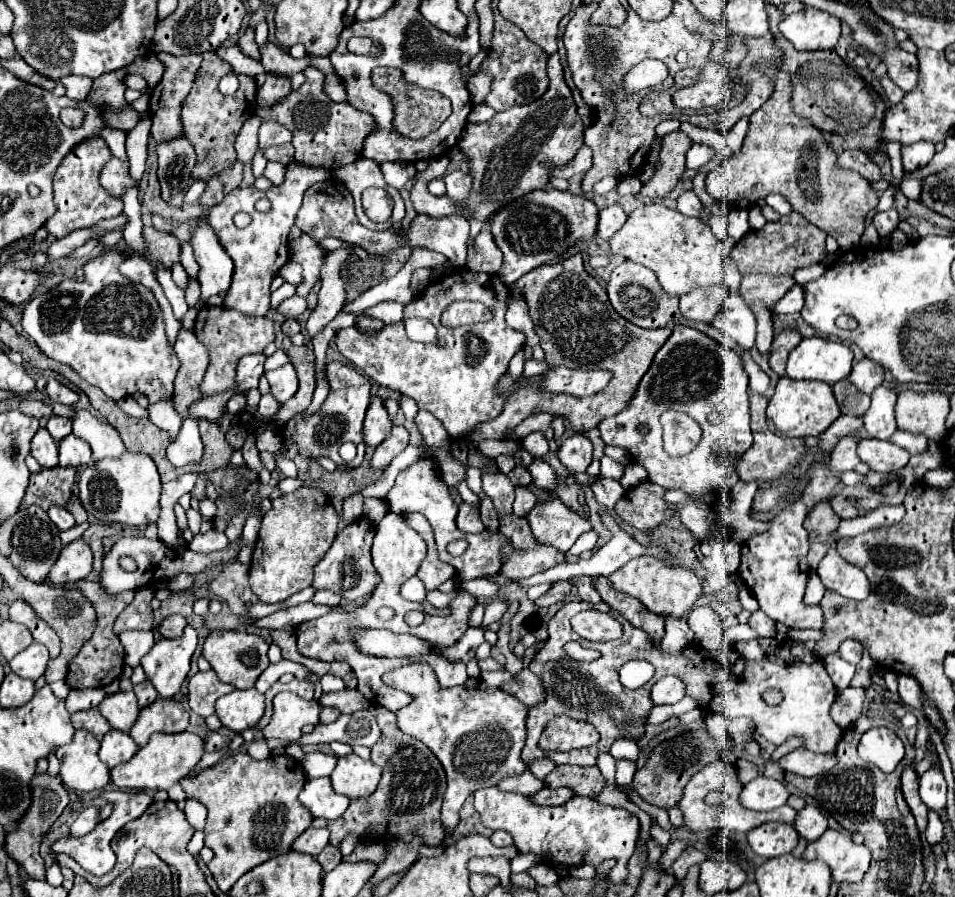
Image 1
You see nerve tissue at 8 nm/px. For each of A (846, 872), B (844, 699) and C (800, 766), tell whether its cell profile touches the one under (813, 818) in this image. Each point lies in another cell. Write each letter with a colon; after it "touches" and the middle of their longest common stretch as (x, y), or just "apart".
A: touches (818, 838)
B: apart
C: apart

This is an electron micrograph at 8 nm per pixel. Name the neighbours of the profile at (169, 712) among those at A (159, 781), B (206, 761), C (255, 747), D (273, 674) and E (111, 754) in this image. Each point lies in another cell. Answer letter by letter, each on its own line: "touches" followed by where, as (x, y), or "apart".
A: touches (163, 733)
B: apart
C: apart
D: apart
E: touches (133, 740)

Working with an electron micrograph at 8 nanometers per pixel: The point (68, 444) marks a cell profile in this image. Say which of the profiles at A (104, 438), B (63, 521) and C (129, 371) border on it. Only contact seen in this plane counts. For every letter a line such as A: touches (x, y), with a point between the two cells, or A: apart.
A: touches (86, 442)
B: apart
C: apart

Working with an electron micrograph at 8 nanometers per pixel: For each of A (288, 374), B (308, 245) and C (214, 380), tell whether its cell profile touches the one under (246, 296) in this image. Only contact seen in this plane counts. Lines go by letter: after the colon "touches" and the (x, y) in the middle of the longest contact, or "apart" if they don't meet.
A: apart
B: touches (288, 250)
C: touches (244, 312)

